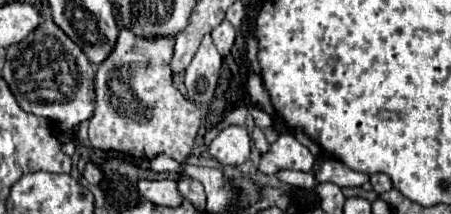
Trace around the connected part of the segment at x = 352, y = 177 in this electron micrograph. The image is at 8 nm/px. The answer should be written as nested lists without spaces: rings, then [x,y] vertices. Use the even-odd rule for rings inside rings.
[[[322,160],[318,164],[318,168],[314,170],[316,182],[334,182],[336,186],[344,188],[344,186],[362,186],[368,182],[368,174],[364,172],[356,172],[352,168],[348,168],[346,164],[342,164],[340,160]]]

